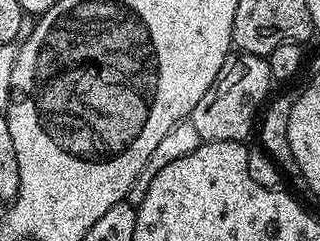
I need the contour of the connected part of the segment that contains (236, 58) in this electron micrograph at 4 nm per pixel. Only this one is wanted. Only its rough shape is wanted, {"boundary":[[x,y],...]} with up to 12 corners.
{"boundary":[[230,53],[191,121],[206,143],[248,140],[274,83]]}

